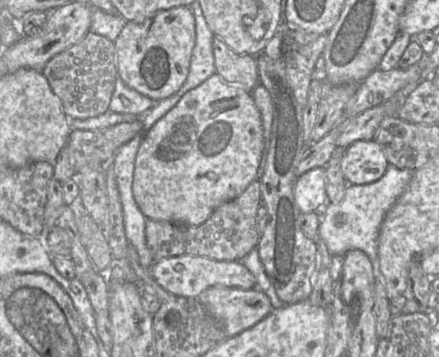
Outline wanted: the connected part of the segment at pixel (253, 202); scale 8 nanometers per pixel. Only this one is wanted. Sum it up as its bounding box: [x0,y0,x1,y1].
[146,179,261,261]

